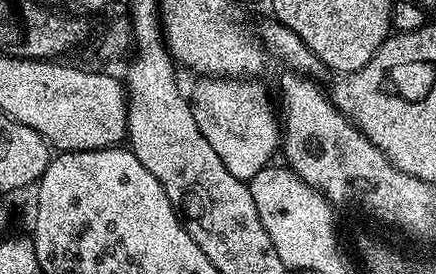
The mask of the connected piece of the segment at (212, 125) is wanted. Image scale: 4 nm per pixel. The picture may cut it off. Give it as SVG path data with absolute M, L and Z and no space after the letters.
M202 78L197 82L199 84L194 88L194 96L192 92L192 107L196 126L200 126L200 134L204 134L212 150L220 154L228 174L236 174L236 178L250 181L253 176L260 174L260 170L267 168L273 161L270 159L274 155L277 157L280 152L282 125L276 115L275 105L274 108L270 105L269 94L250 78Z

